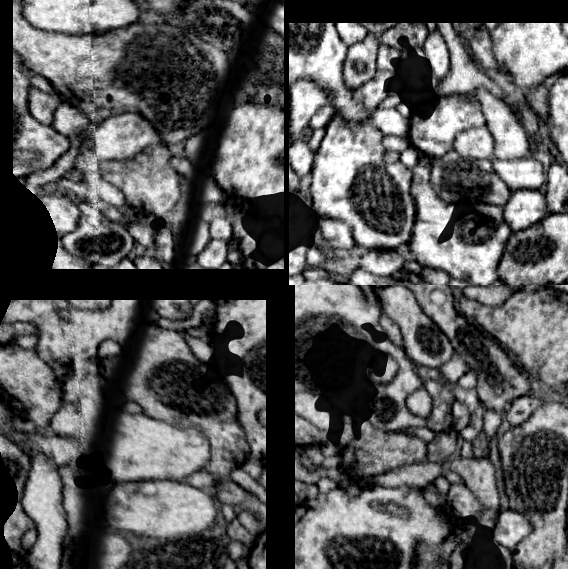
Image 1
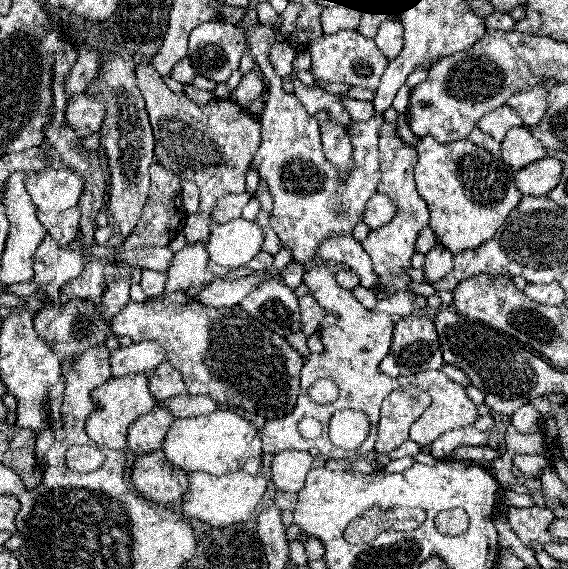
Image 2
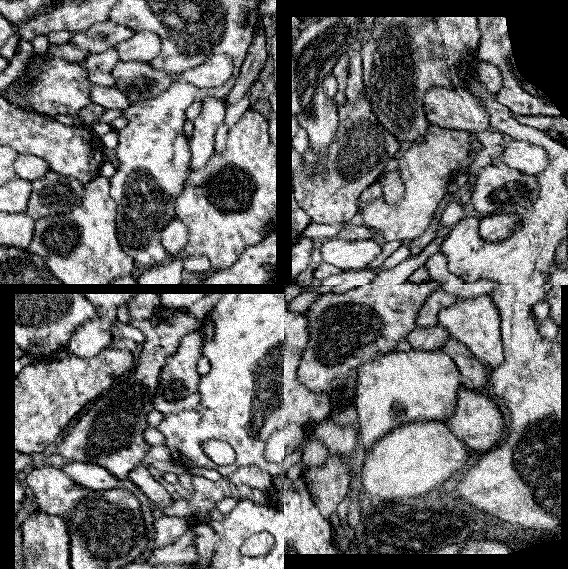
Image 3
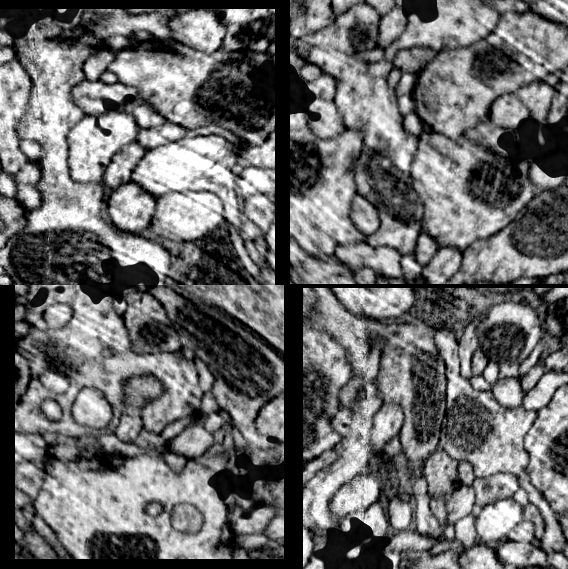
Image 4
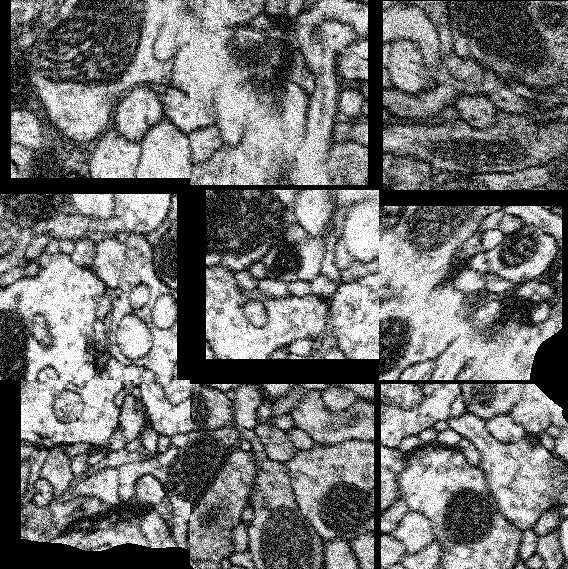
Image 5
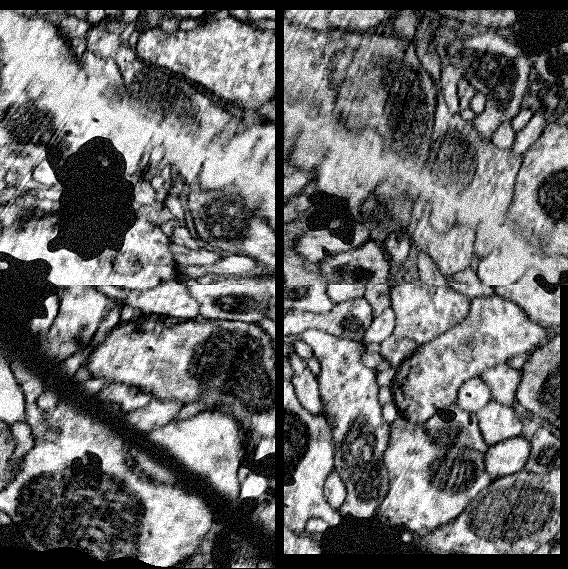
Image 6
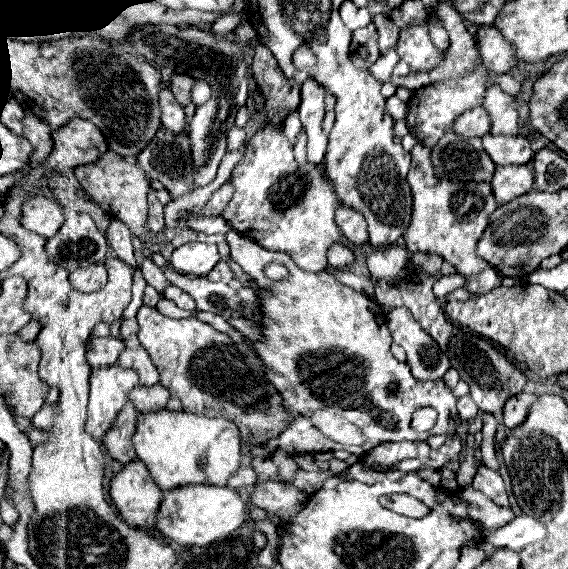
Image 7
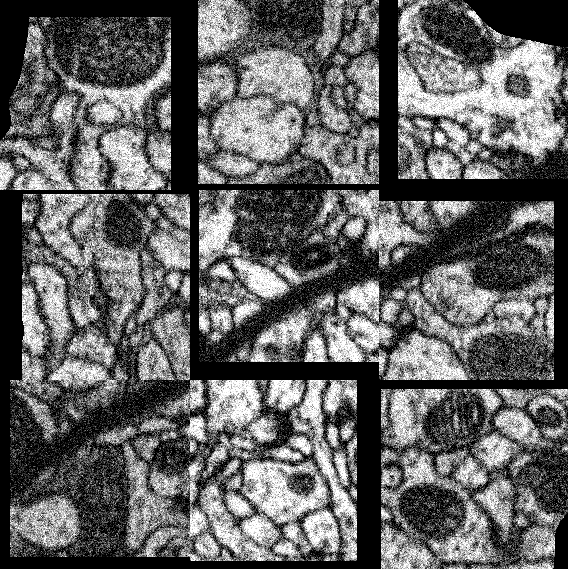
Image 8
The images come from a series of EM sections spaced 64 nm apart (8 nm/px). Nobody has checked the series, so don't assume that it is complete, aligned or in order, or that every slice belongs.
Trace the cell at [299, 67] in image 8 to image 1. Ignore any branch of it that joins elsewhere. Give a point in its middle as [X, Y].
[161, 510]

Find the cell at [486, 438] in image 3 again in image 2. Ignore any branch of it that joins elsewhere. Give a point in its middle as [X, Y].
[160, 482]

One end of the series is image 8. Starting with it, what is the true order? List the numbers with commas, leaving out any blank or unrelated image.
8, 2, 5, 4, 6, 3, 7, 1

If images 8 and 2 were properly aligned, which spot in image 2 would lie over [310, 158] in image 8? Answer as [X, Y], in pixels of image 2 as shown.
[274, 419]

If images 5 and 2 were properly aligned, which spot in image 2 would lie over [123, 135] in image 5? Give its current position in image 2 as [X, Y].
[178, 494]

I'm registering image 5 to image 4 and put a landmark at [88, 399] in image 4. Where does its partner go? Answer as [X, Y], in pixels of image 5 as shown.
[142, 339]

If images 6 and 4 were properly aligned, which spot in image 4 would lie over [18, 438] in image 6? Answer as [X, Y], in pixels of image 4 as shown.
[6, 201]

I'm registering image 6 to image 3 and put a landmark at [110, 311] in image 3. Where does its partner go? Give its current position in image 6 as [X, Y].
[428, 538]

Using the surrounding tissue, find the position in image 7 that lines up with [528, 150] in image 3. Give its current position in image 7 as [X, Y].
[41, 204]

